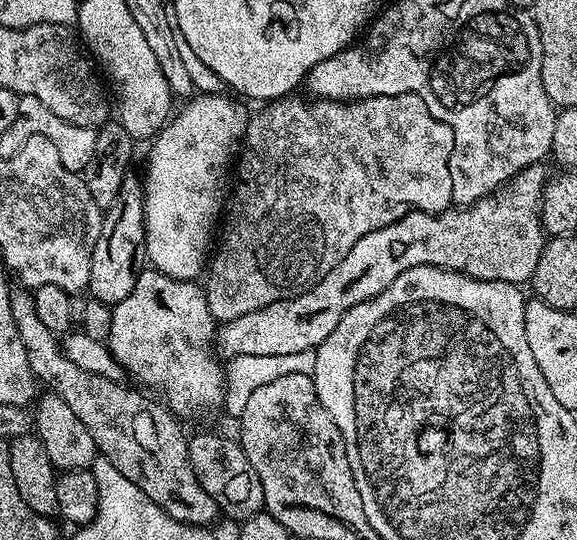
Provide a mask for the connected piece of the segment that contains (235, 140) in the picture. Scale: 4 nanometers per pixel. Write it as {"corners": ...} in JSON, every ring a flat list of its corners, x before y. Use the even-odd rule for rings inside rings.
{"corners":[[227,93,196,94,184,111,174,112,173,118,150,144,152,147,147,155,147,175,142,176,147,263,154,270,174,279,195,281,204,274,209,263,209,252,213,247,211,230,214,227,216,230,229,199,229,172,232,170,237,148,247,133,249,118,249,111,238,103,240,100,230,97,235,98]]}

